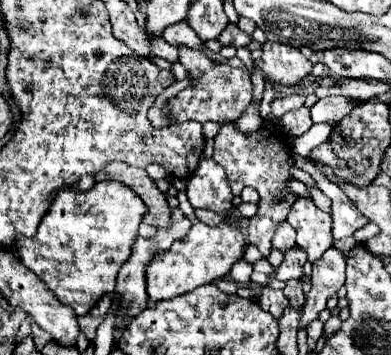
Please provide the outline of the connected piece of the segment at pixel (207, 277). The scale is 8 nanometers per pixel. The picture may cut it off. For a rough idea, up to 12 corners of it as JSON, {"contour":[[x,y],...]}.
{"contour":[[186,190],[185,239],[145,269],[151,301],[225,277],[243,255],[233,223],[201,223]]}

